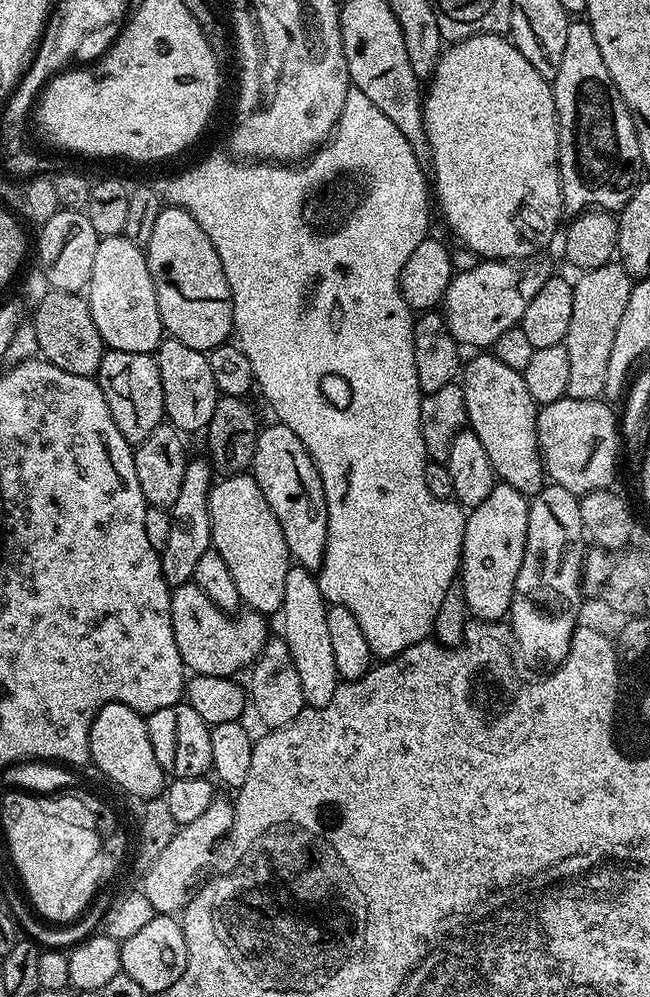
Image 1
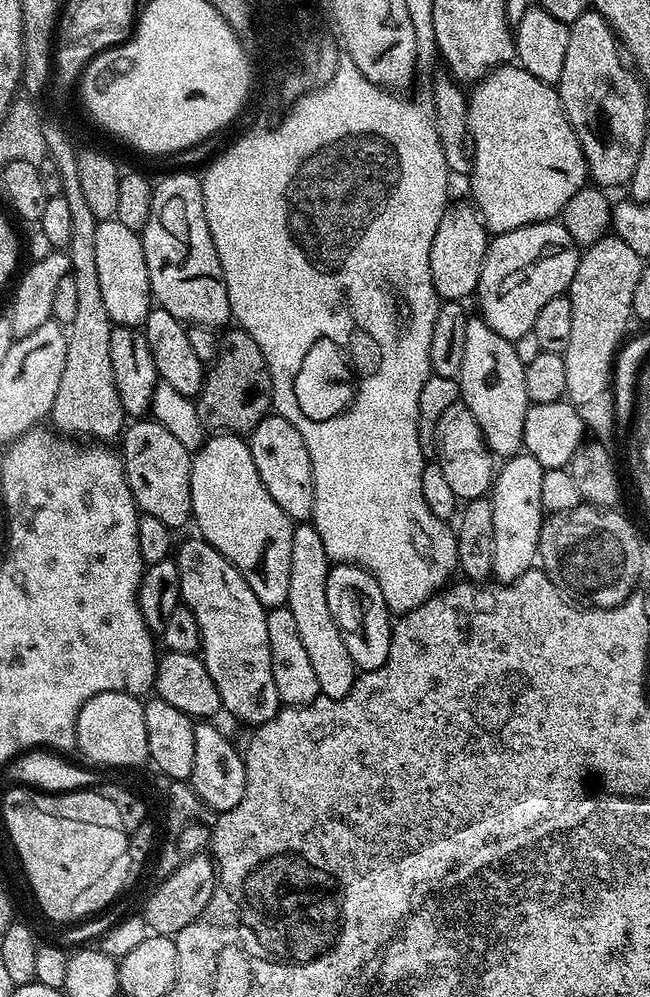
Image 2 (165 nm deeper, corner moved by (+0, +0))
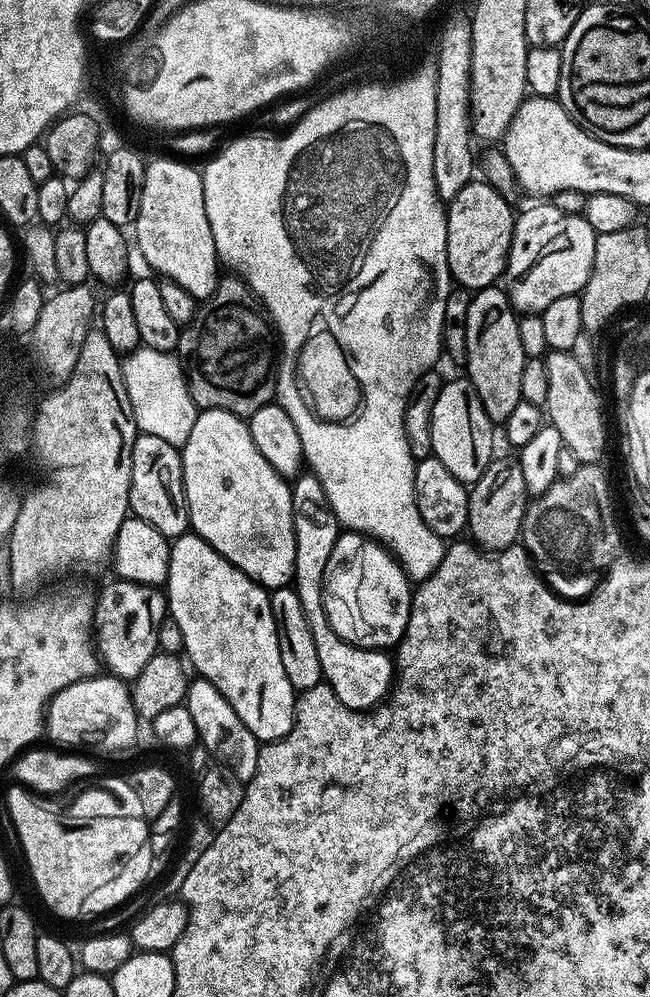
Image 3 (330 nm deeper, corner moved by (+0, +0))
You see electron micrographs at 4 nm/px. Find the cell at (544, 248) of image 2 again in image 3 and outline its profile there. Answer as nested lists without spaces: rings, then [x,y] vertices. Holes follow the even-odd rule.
[[[552,202],[533,204],[533,208],[516,216],[508,265],[502,277],[508,300],[520,314],[539,314],[557,298],[583,292],[594,266],[597,232],[586,216],[566,214]]]

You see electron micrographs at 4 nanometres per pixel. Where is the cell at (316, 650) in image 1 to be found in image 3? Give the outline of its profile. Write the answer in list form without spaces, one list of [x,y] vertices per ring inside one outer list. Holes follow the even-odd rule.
[[[311,474],[295,477],[292,489],[292,517],[296,539],[296,574],[294,587],[302,602],[310,634],[314,634],[314,647],[318,649],[318,662],[323,683],[329,684],[334,694],[348,708],[371,710],[389,695],[394,684],[394,660],[387,651],[374,648],[359,648],[346,643],[330,626],[324,609],[324,571],[330,562],[330,550],[342,531],[330,502]]]

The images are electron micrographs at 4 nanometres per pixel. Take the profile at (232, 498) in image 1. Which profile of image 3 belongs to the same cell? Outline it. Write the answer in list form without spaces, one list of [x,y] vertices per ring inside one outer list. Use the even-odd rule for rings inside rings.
[[[205,408],[197,411],[194,430],[190,430],[190,438],[186,438],[182,446],[182,459],[191,531],[256,584],[269,590],[289,587],[296,574],[292,489],[289,481],[262,458],[258,446],[254,446],[254,438],[250,438],[247,423],[226,410]]]

